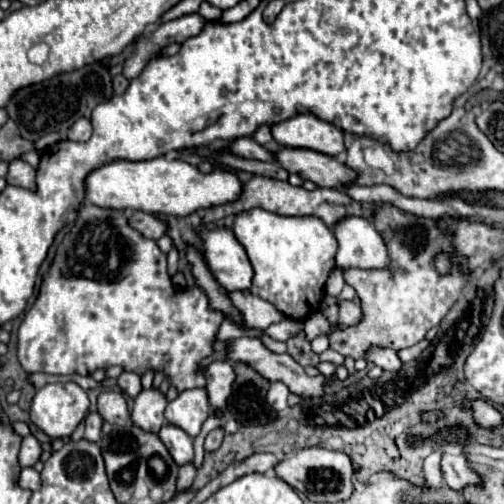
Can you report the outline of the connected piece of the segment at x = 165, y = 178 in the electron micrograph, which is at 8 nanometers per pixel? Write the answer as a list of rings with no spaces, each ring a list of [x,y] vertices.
[[[155,157],[151,161],[113,161],[109,165],[103,165],[101,169],[95,169],[87,177],[87,203],[93,203],[103,209],[135,209],[143,213],[159,213],[159,215],[175,215],[175,217],[187,217],[199,209],[219,207],[225,203],[233,203],[243,193],[243,183],[233,171],[225,169],[213,169],[211,173],[201,173],[195,165],[189,165],[181,159],[167,159],[167,157]]]

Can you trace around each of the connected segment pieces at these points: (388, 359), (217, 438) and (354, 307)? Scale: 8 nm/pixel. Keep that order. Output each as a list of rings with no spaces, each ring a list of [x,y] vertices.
[[[371,349],[365,359],[379,365],[383,371],[397,373],[403,369],[403,363],[401,363],[397,351],[393,351],[393,349]]]
[[[213,429],[209,435],[207,435],[207,439],[205,439],[205,451],[215,451],[215,449],[219,449],[219,445],[221,445],[221,441],[223,441],[223,429]]]
[[[339,301],[339,325],[341,327],[357,323],[359,315],[361,315],[361,309],[357,303],[353,303],[353,301]]]

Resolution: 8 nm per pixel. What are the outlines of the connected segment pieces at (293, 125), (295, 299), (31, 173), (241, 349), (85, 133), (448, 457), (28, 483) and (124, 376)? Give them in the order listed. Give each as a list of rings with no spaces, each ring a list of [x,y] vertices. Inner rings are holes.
[[[295,115],[273,125],[271,133],[281,147],[313,149],[331,157],[345,151],[343,131],[339,131],[331,123],[315,119],[313,115]]]
[[[251,209],[235,217],[233,233],[245,247],[255,277],[251,293],[273,303],[289,319],[307,319],[319,309],[329,271],[335,267],[337,239],[319,217],[283,217]]]
[[[13,159],[9,163],[9,171],[7,171],[5,179],[7,179],[9,185],[35,189],[35,169],[23,159]]]
[[[239,337],[239,339],[229,339],[227,341],[227,359],[233,361],[233,363],[247,363],[249,367],[253,367],[257,373],[261,373],[267,381],[283,381],[291,393],[299,395],[299,397],[323,397],[325,391],[323,391],[323,375],[317,375],[317,377],[309,377],[305,375],[305,369],[293,361],[287,353],[273,353],[269,351],[261,339],[251,339],[251,337]]]
[[[79,119],[79,121],[69,129],[67,137],[69,137],[71,141],[81,141],[81,143],[89,141],[89,137],[91,137],[91,121],[89,121],[89,119]]]
[[[443,453],[441,467],[445,473],[445,483],[453,491],[463,491],[465,487],[475,487],[483,483],[479,475],[469,467],[467,457],[463,453],[457,457],[453,457],[451,453]]]
[[[27,467],[27,469],[23,469],[23,471],[21,471],[21,475],[19,475],[19,487],[23,487],[23,489],[35,491],[35,489],[39,487],[39,485],[37,485],[37,481],[39,481],[39,485],[41,485],[39,473],[37,473],[33,467]]]
[[[123,371],[117,379],[117,385],[121,387],[121,391],[125,391],[129,397],[135,397],[141,391],[141,377],[137,373],[131,371]]]

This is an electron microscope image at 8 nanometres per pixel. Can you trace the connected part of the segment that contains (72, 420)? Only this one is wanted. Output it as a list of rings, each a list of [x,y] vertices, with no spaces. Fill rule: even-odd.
[[[49,383],[31,401],[31,421],[51,439],[69,437],[89,411],[87,393],[75,383]]]

